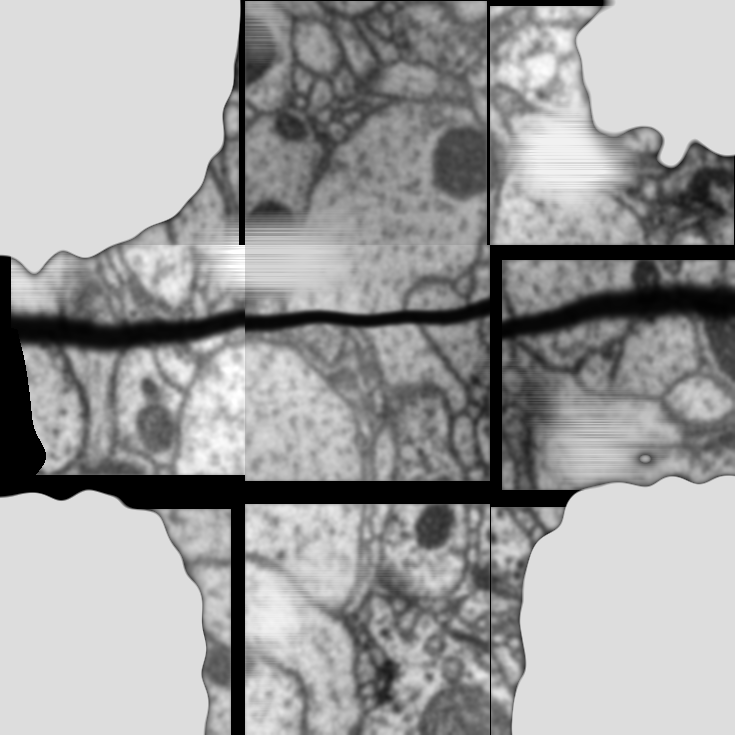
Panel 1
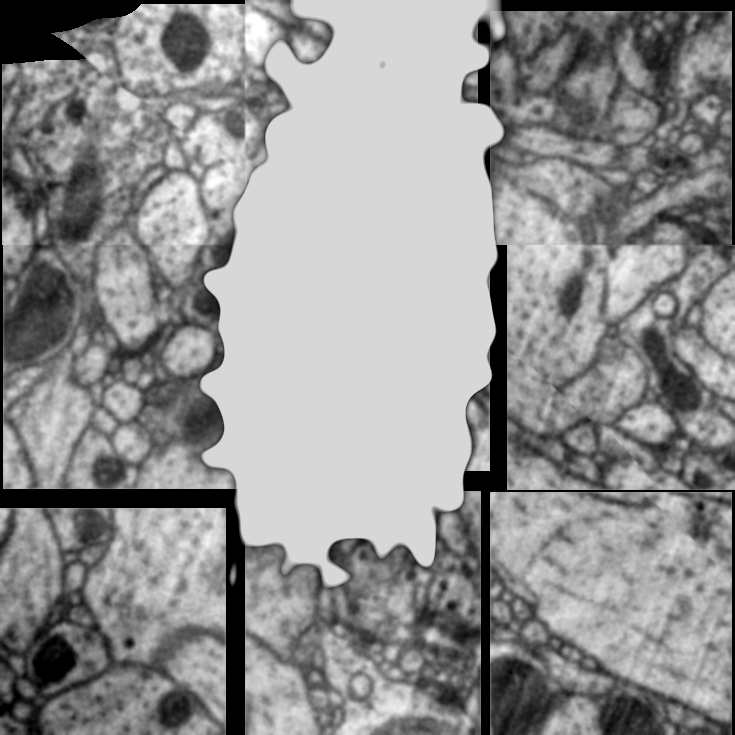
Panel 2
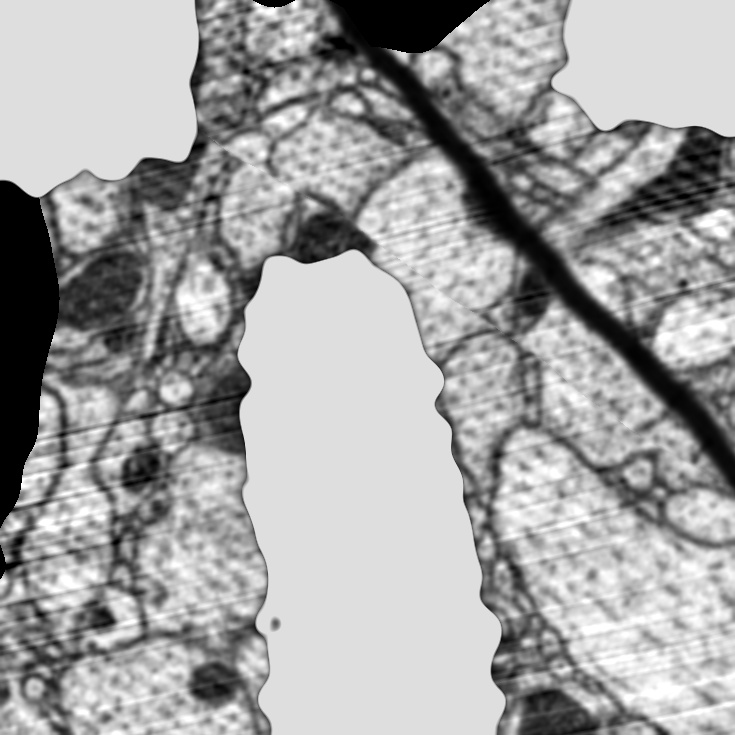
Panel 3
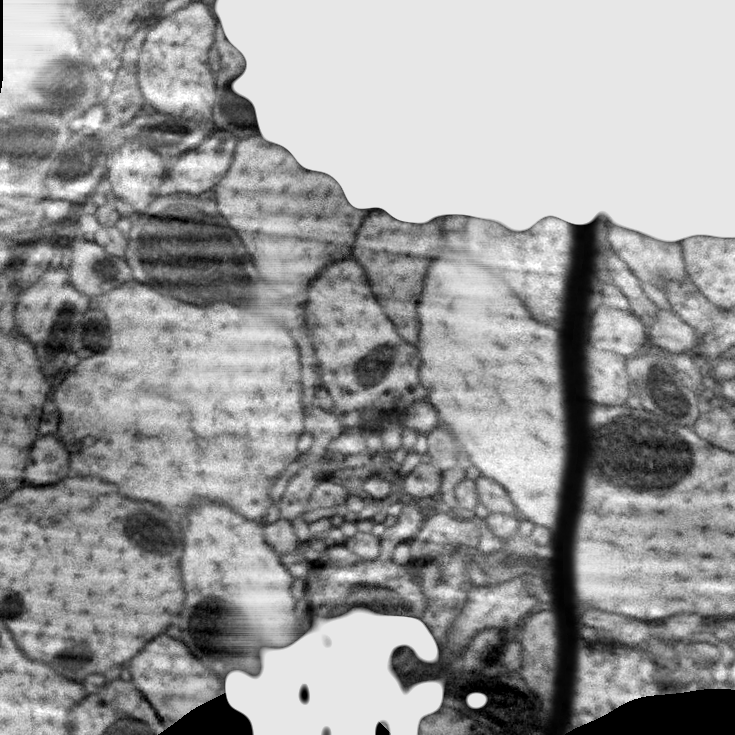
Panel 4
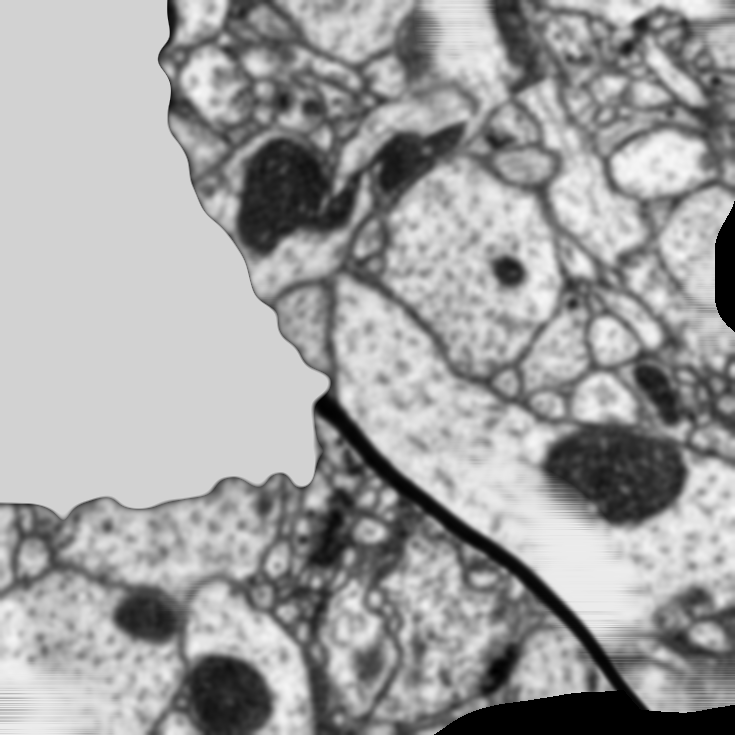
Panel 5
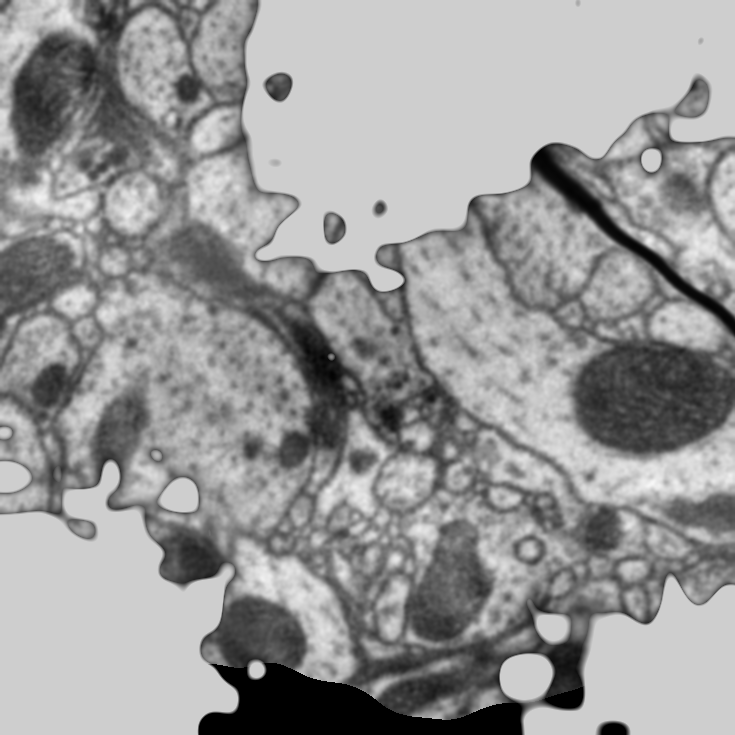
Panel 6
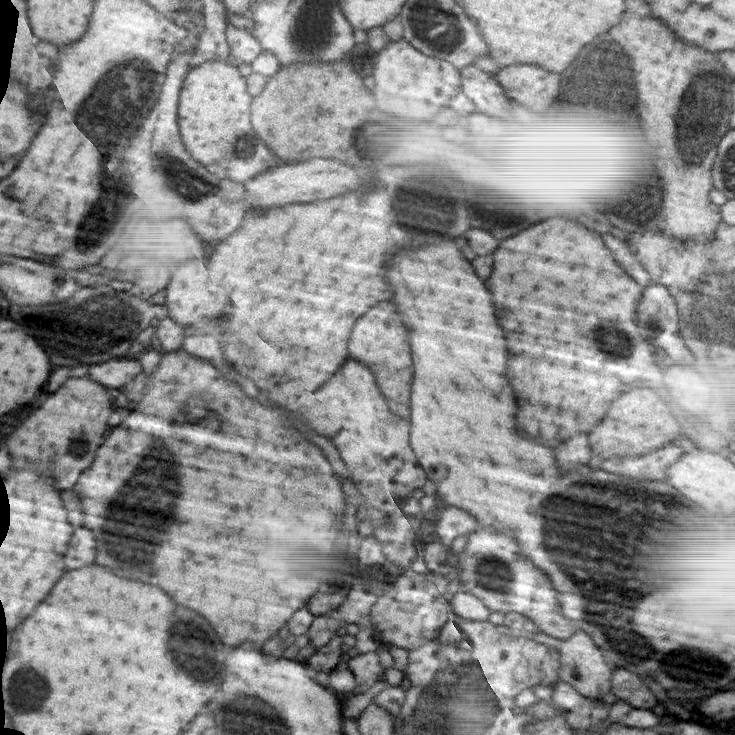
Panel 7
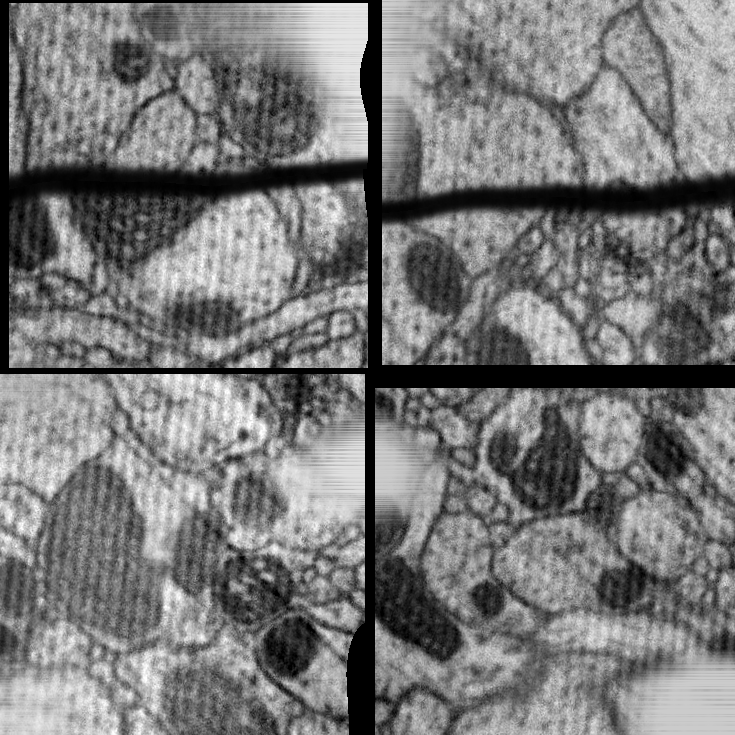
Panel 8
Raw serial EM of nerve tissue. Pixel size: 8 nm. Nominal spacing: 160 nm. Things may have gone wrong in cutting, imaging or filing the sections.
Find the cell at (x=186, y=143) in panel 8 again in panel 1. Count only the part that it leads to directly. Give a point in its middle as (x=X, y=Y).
(x=665, y=346)

